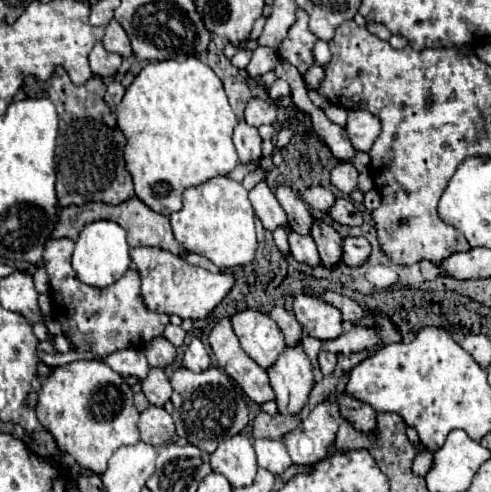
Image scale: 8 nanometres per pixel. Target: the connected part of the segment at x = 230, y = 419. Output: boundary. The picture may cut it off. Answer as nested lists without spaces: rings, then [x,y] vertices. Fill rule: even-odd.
[[[178,368],[172,374],[170,384],[174,388],[172,418],[176,422],[176,434],[184,436],[190,444],[198,446],[200,450],[212,454],[222,440],[240,434],[248,426],[246,402],[238,394],[228,374],[224,374],[220,368],[208,368],[206,372],[192,372],[188,368]]]

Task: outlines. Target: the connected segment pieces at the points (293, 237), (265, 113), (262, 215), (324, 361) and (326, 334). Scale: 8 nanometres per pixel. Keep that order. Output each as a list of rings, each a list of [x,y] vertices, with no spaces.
[[[290,232],[288,234],[290,238],[290,248],[292,248],[292,256],[302,262],[302,264],[308,264],[310,268],[316,268],[320,266],[320,256],[318,256],[318,248],[316,248],[316,242],[310,238],[310,236],[300,236],[296,232]]]
[[[250,98],[244,108],[244,120],[256,128],[262,124],[276,124],[276,110],[268,104],[260,104],[260,98]]]
[[[260,182],[254,190],[250,190],[248,198],[252,202],[252,208],[254,208],[256,216],[262,220],[266,230],[274,232],[276,228],[284,228],[286,232],[290,232],[290,224],[288,224],[286,212],[282,210],[280,202],[270,192],[266,182]]]
[[[322,350],[322,352],[318,354],[318,362],[320,362],[320,370],[322,370],[322,374],[324,374],[324,376],[330,376],[330,374],[334,372],[336,360],[338,360],[338,356],[336,356],[336,354],[330,354],[328,350]]]
[[[300,294],[294,298],[294,316],[308,336],[318,340],[334,340],[342,334],[340,310],[326,304],[318,296]]]

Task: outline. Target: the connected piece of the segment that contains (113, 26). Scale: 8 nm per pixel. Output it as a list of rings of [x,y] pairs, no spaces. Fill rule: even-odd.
[[[112,20],[108,26],[106,26],[106,34],[102,38],[102,46],[114,54],[120,54],[122,58],[128,58],[132,56],[132,48],[130,48],[130,40],[124,32],[124,28]]]

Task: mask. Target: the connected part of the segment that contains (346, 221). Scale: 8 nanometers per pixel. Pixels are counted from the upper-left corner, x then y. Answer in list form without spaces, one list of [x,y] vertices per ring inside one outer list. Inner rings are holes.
[[[336,198],[328,216],[344,226],[360,226],[362,224],[360,208],[356,208],[356,204],[352,200],[346,200],[346,198]]]

